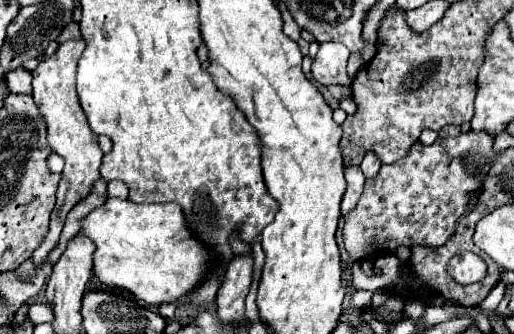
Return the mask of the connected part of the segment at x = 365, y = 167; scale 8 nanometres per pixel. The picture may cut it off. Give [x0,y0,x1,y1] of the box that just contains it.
[360,153,380,179]

